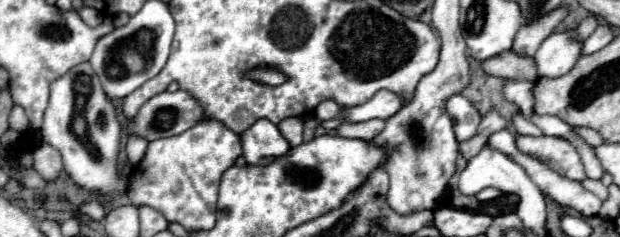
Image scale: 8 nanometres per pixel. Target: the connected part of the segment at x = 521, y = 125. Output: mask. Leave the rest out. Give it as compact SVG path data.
M522 115L514 117L514 131L520 133L520 135L532 135L532 137L540 137L542 135L542 131L536 125L532 125L530 121L526 121Z

